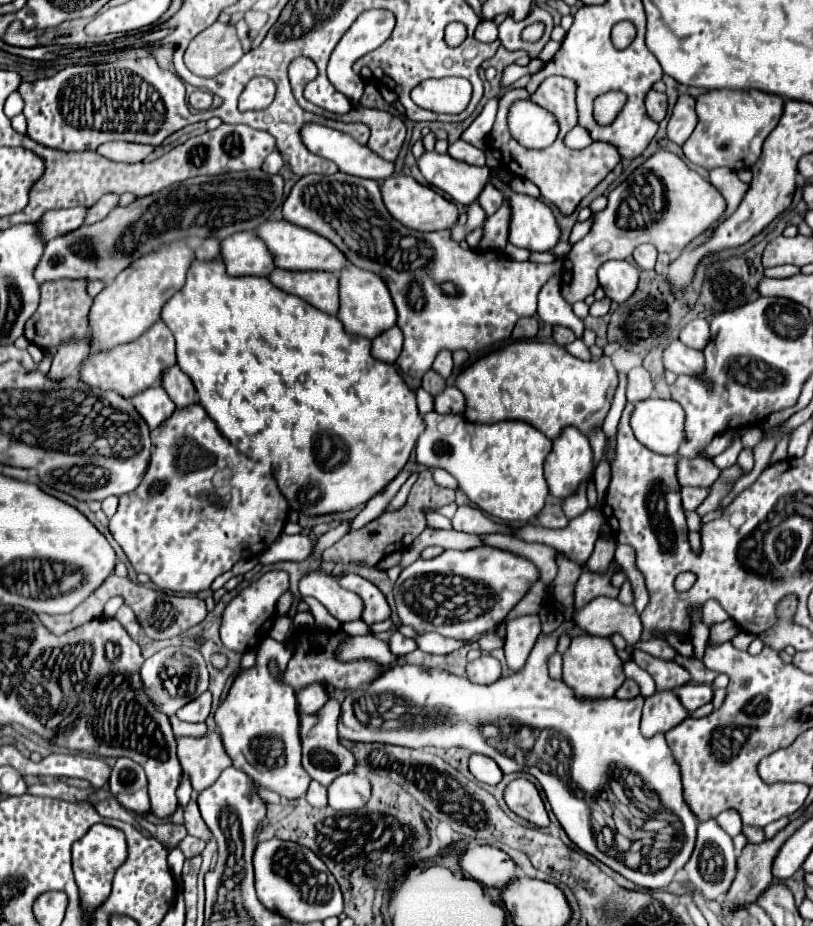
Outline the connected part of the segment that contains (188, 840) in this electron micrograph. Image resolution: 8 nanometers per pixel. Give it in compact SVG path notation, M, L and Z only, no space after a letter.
M187 835L178 845L186 859L199 855L203 851L203 840Z

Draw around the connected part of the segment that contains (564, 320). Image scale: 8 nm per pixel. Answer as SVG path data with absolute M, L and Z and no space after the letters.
M559 275L551 277L541 293L539 293L539 307L537 307L537 313L539 313L539 319L545 321L545 323L553 323L553 325L563 325L563 327L571 327L575 337L581 339L583 337L583 321L579 317L575 317L573 309L569 303L565 303L561 299L561 281L559 281Z

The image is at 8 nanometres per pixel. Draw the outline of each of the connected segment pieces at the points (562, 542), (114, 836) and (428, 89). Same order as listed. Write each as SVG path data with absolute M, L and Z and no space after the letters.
M589 507L579 517L571 519L565 529L545 529L541 525L525 525L517 531L519 539L529 543L543 543L563 551L575 563L585 565L593 553L599 529L603 525L603 513L599 507Z
M103 823L93 825L85 837L73 843L73 873L75 881L79 885L83 899L105 899L111 893L111 881L115 875L115 869L123 865L127 859L127 843L123 837L123 831L115 827L107 827Z
M465 78L427 79L411 91L411 99L429 111L461 113L471 99L471 83Z

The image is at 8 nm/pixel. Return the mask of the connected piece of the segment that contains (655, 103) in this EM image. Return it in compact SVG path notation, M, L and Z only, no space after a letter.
M649 91L645 97L645 107L651 119L655 121L663 121L665 113L667 113L667 95L665 93L657 93L657 91Z

